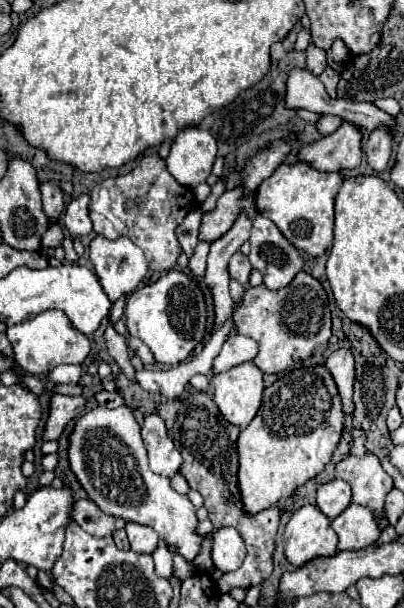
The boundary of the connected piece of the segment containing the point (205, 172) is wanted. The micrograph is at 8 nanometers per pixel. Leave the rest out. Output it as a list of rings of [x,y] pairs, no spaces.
[[[195,126],[185,128],[173,140],[171,152],[167,156],[169,174],[185,188],[195,188],[205,182],[211,174],[211,166],[217,154],[217,142],[209,130],[199,130]]]

